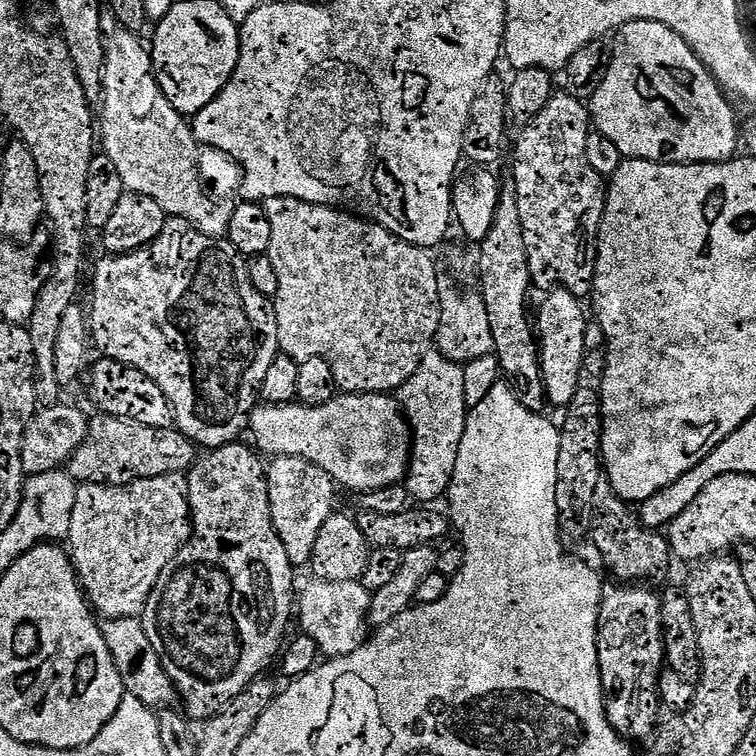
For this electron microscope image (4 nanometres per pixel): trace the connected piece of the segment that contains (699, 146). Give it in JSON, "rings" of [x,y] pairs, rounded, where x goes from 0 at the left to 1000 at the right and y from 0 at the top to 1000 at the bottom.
{"rings":[[[840,26],[832,32],[824,32],[813,44],[806,91],[802,93],[802,101],[791,114],[790,122],[780,131],[782,163],[787,173],[807,183],[812,192],[817,193],[823,206],[832,212],[858,212],[872,217],[952,217],[958,212],[970,210],[975,205],[974,194],[979,196],[981,190],[980,160],[974,159],[974,148],[962,131],[968,134],[960,126],[958,116],[943,103],[942,95],[930,85],[919,66],[897,44],[886,40],[876,29]]]}

